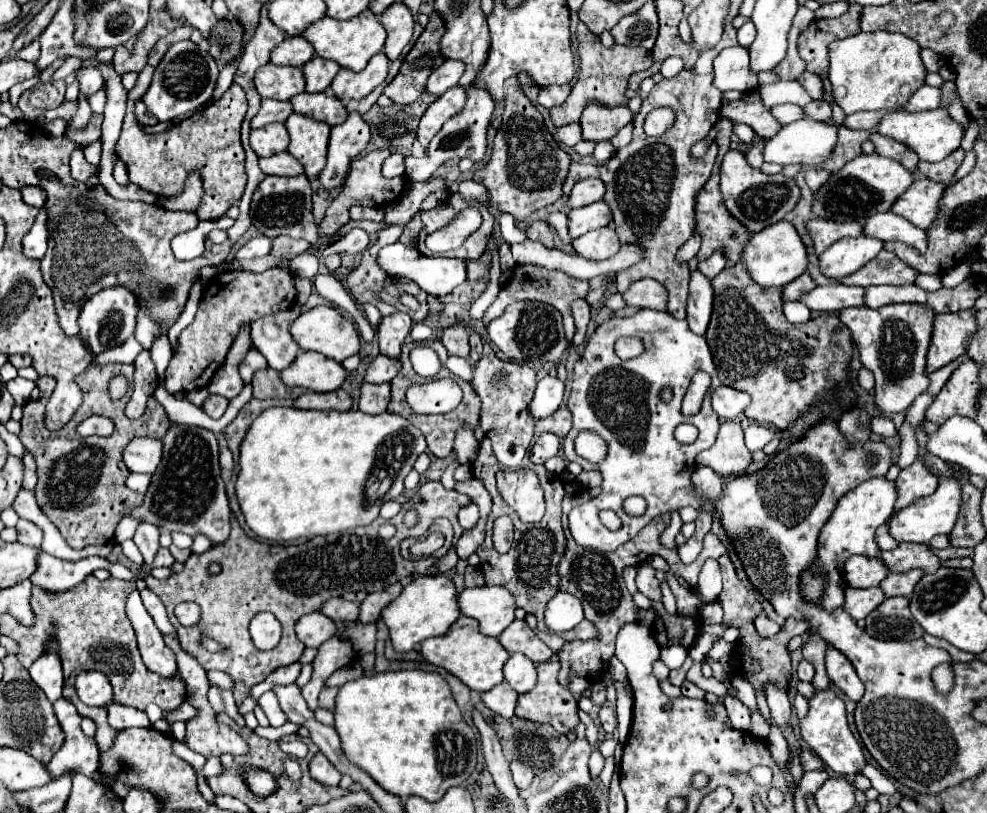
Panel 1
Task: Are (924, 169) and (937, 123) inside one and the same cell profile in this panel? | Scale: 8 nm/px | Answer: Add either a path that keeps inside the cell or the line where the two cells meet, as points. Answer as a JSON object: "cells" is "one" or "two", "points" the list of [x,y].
{"cells":"two","points":[[918,161],[927,161],[928,163],[940,162],[941,160],[944,160],[947,156],[949,156],[951,152],[954,152],[957,148],[960,147]]}

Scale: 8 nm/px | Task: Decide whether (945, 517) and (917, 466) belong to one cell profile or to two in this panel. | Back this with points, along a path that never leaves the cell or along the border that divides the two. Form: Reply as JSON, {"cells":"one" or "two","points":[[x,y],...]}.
{"cells":"two","points":[[895,512],[907,508],[908,505],[911,505],[920,497],[930,496],[935,492],[939,485],[939,479],[937,474],[932,472]]}

